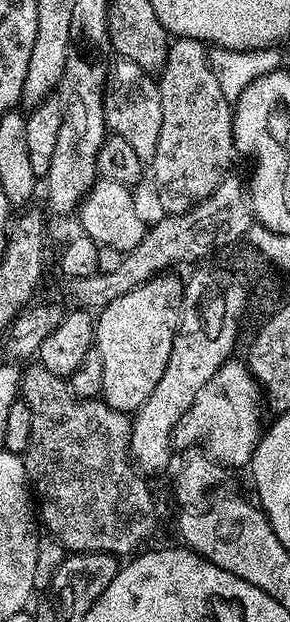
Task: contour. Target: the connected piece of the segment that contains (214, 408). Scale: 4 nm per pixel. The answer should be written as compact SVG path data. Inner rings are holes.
M231 359L219 367L216 375L200 387L196 403L180 419L174 432L175 446L182 451L189 450L201 439L205 452L219 465L238 469L249 466L254 448L262 438L262 409L264 413L264 394L255 377L250 374L250 366L242 359ZM190 445L190 446L189 446Z

